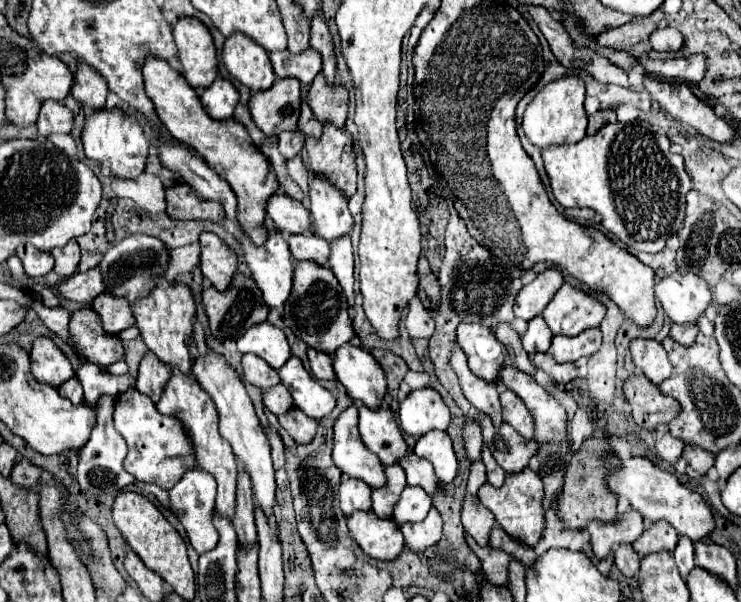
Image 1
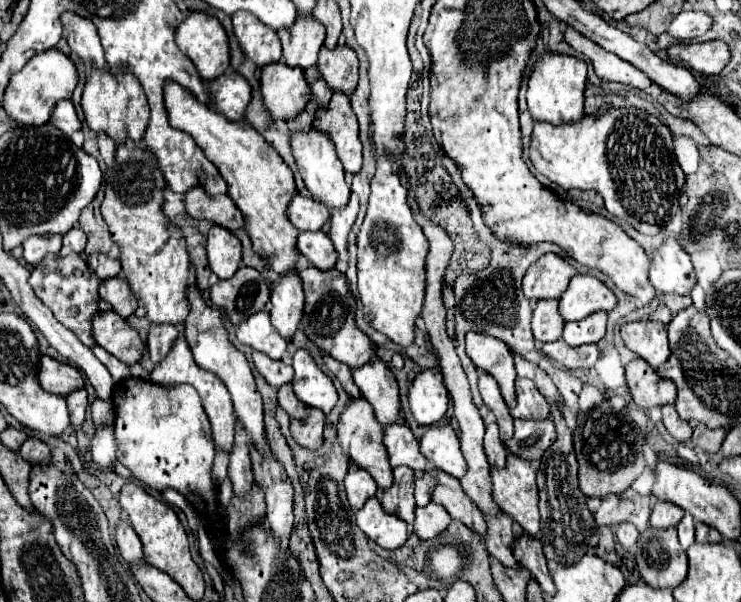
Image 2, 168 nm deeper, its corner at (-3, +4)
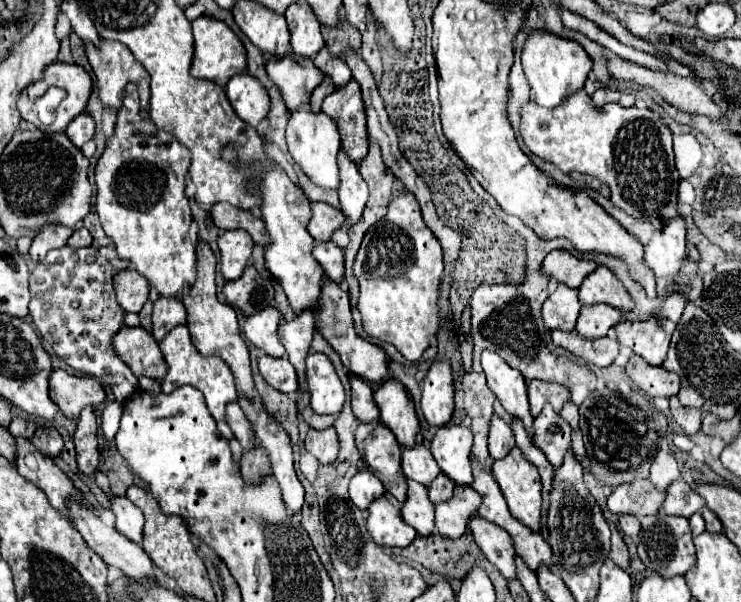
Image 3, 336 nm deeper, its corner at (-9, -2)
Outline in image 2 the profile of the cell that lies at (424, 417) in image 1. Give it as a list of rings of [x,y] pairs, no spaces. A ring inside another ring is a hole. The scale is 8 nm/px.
[[[440,368],[422,370],[408,392],[410,410],[418,424],[436,424],[448,410],[448,390],[442,382]]]

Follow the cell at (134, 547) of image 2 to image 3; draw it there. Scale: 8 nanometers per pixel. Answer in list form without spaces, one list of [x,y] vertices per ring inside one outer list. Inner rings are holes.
[[[112,498],[112,512],[116,516],[116,530],[136,544],[142,544],[144,516],[128,498]]]

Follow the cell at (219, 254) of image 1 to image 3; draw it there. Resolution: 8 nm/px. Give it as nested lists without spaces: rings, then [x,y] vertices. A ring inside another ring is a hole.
[[[228,230],[218,238],[220,248],[220,270],[226,280],[236,280],[242,276],[254,242],[244,230]]]

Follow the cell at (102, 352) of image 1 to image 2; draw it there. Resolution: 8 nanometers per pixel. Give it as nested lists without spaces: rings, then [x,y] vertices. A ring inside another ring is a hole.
[[[100,312],[94,318],[92,332],[94,340],[124,364],[132,366],[142,360],[146,350],[144,342],[140,340],[138,332],[116,312]]]

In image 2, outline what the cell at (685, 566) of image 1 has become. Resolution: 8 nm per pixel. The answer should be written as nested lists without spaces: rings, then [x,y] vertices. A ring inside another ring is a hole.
[[[686,514],[680,524],[678,524],[678,538],[684,550],[688,550],[688,546],[694,542],[694,518],[690,514]]]

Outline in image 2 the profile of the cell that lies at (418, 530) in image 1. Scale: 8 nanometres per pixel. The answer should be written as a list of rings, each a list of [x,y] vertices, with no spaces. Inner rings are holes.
[[[430,502],[424,508],[416,508],[414,532],[418,538],[430,540],[430,538],[436,538],[438,534],[442,534],[450,522],[452,522],[452,518],[446,512],[446,508],[442,504]]]

